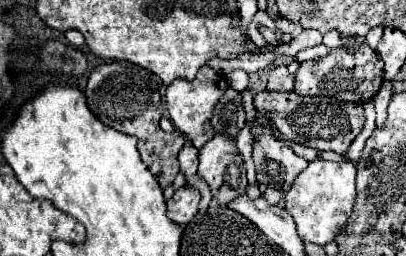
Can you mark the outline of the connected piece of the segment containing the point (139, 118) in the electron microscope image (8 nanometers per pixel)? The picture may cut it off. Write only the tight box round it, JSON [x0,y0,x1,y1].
[85,63,185,187]

